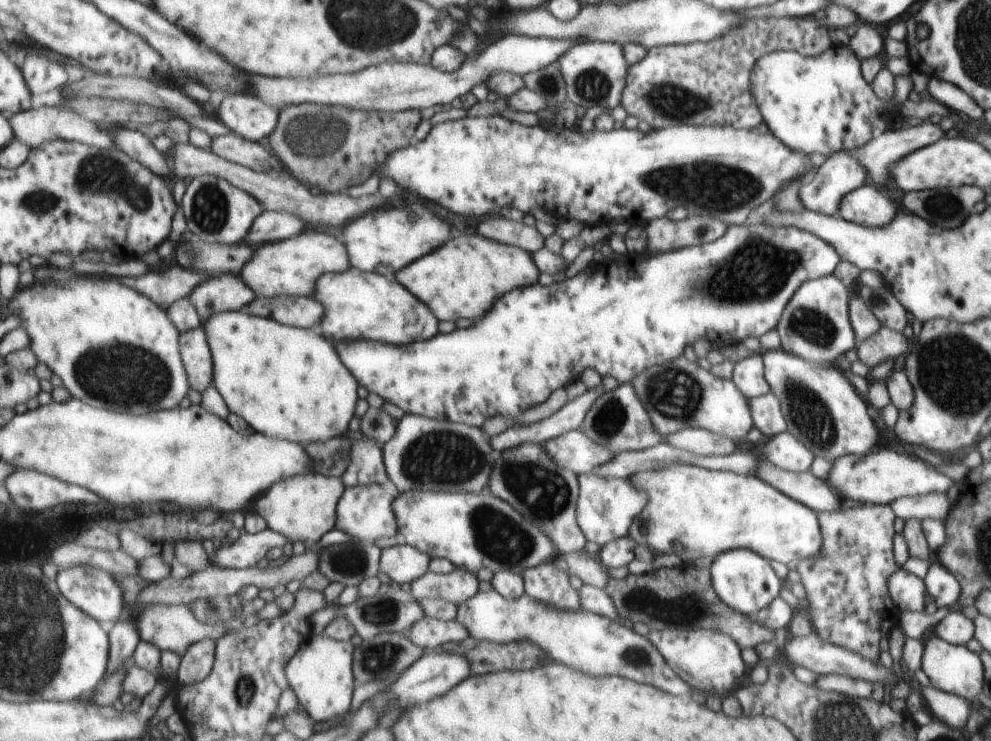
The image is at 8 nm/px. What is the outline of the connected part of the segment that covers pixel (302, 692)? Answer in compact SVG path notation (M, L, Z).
M323 632L312 635L291 658L285 668L290 688L295 692L299 705L309 712L317 725L332 724L343 719L351 704L353 676L351 676L351 644L338 641Z

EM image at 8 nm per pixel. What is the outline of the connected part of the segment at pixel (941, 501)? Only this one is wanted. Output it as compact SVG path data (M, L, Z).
M927 492L918 497L896 498L891 504L891 510L895 511L895 516L901 520L917 518L920 520L941 520L947 514L949 500L945 492Z

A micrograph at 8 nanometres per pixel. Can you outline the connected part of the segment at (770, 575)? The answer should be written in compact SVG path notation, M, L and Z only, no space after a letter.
M738 548L715 555L708 569L711 586L714 587L715 594L718 594L718 599L731 610L750 617L765 609L779 594L781 588L781 580L775 576L769 562L752 550Z

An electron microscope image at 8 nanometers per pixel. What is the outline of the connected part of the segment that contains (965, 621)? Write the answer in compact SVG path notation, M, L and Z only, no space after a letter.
M963 611L949 612L934 626L935 634L952 645L965 645L973 637L973 621Z

